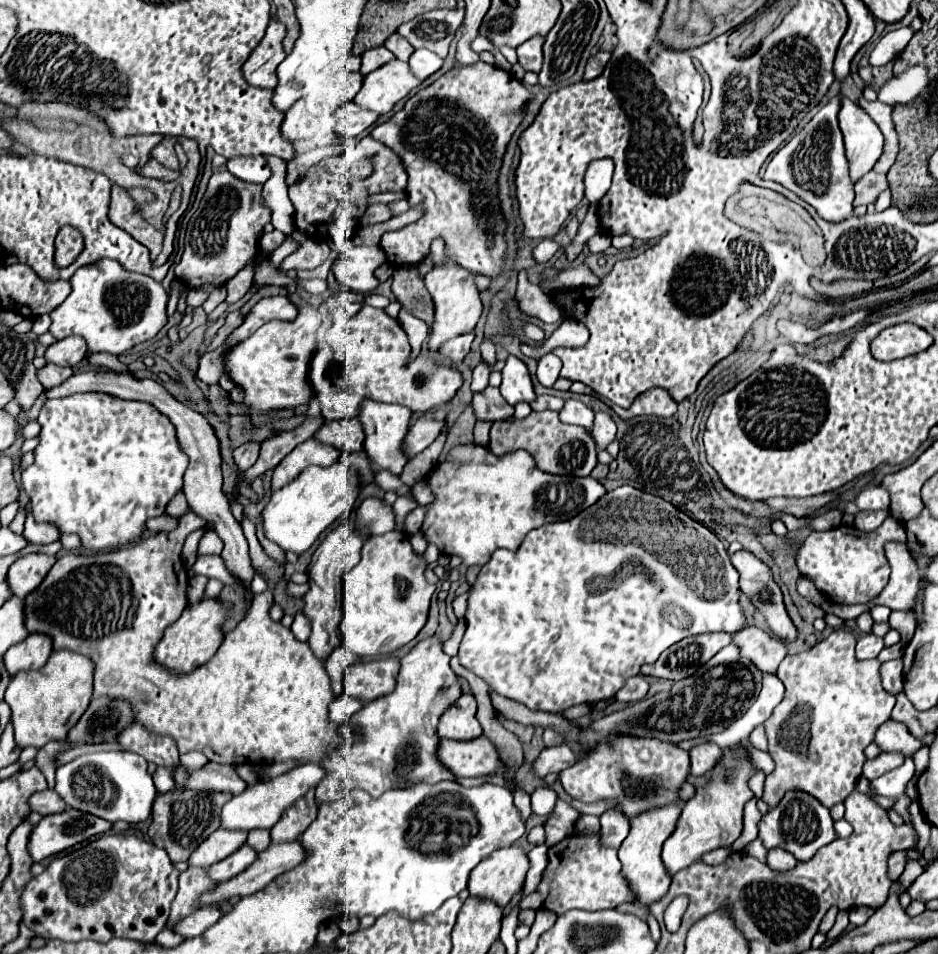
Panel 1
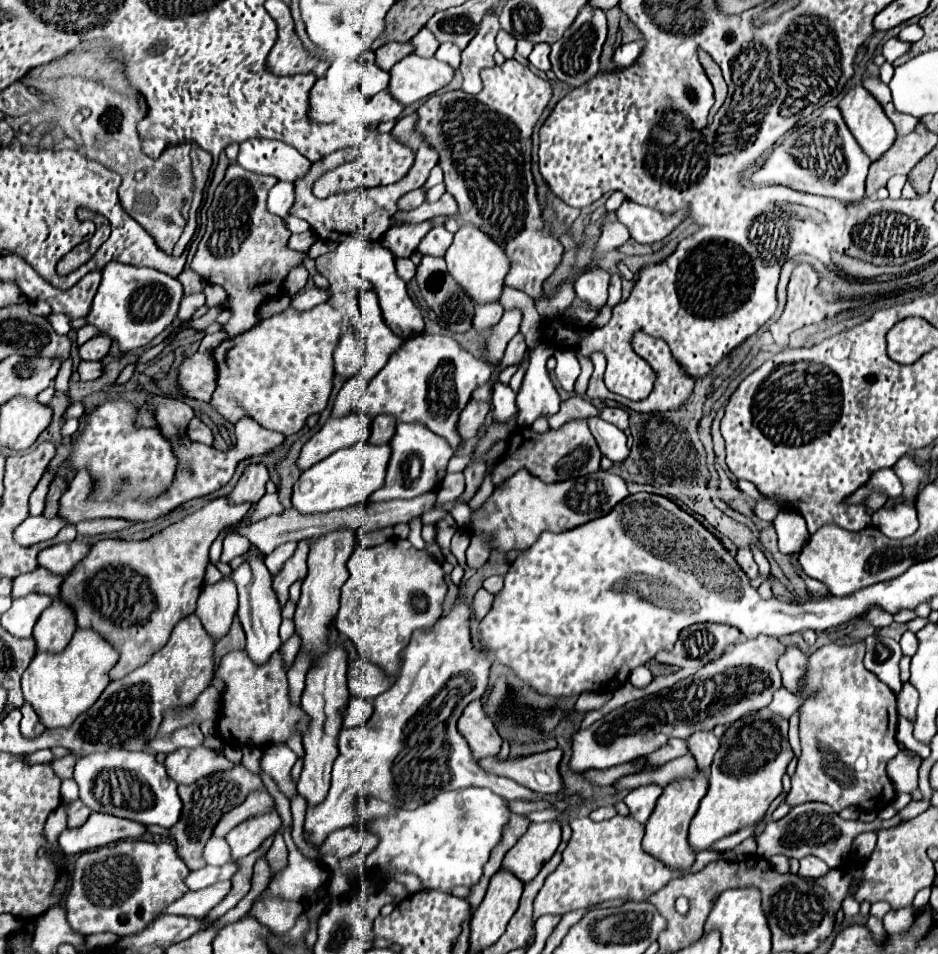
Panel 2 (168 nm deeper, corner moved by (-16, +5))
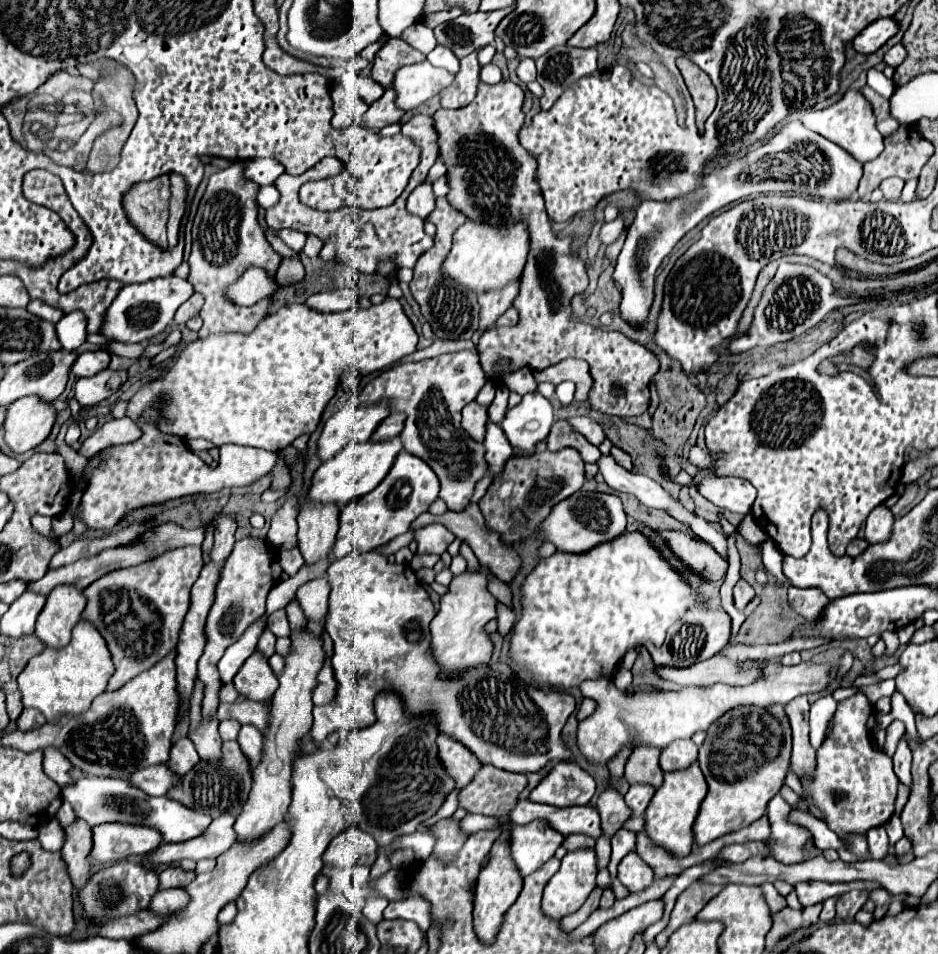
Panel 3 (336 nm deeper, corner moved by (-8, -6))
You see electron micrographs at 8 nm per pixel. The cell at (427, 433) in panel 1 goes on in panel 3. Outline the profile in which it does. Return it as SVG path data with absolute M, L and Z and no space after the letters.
M476 401L468 403L468 405L462 409L462 427L464 427L464 431L468 431L468 435L470 435L472 439L476 439L478 443L484 439L486 421L488 421L486 407L480 407Z

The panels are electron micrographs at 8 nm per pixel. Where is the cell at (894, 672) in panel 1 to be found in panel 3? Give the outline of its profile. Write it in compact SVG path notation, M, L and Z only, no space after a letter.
M902 735L900 743L898 743L898 747L896 747L896 753L894 753L894 771L896 771L898 779L900 779L904 785L910 785L910 783L912 783L910 763L912 763L912 751L910 751L910 747L908 747L906 735Z

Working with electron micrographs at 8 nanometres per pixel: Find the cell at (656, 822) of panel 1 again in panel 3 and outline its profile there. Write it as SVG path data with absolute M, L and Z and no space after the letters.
M694 763L686 769L680 769L680 771L666 773L662 787L656 791L656 795L652 797L652 801L644 813L644 821L646 821L644 831L652 839L652 843L658 847L664 847L672 857L684 859L690 853L692 843L694 843L692 823L698 815L702 799L706 797L706 791L708 791L708 787L706 787L706 781L704 781L704 775L702 775L698 763Z

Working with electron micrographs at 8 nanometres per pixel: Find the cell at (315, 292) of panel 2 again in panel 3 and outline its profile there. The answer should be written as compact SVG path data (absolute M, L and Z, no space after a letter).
M350 289L332 291L332 293L316 293L306 299L306 305L318 313L334 313L334 311L348 311L356 307L356 293Z

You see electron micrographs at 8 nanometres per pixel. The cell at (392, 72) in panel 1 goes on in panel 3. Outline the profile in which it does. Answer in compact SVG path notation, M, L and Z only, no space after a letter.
M428 61L406 65L394 75L392 89L396 91L396 107L412 111L430 97L438 95L454 81L454 75L432 67Z

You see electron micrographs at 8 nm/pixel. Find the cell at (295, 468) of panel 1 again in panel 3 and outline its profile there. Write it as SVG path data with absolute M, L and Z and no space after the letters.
M378 403L372 407L354 407L354 409L340 409L334 413L318 439L318 449L316 455L320 461L328 461L334 455L338 455L350 441L360 441L366 443L374 429L388 417L390 411L386 409L386 403Z

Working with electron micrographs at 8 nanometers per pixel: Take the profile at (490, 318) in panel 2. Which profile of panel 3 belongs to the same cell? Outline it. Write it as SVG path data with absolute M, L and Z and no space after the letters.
M518 281L506 285L500 291L482 293L478 297L478 303L480 303L480 323L478 323L478 329L486 331L488 327L492 327L496 323L496 319L512 305L516 293L518 293Z

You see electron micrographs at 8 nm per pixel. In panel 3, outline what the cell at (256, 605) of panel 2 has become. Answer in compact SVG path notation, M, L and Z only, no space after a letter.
M254 649L254 653L244 661L240 671L234 677L234 687L240 695L252 701L270 701L276 687L278 679L268 665L268 657Z

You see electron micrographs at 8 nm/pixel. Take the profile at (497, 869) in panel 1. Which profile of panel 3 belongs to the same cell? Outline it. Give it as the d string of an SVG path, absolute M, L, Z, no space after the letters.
M532 821L528 825L516 825L512 829L508 849L522 877L538 871L560 847L564 835L554 831L544 821Z

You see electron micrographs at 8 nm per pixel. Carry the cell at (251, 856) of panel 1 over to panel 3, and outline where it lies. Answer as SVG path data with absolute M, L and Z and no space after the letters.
M178 887L178 889L164 889L164 891L158 891L150 903L150 911L154 913L172 913L172 911L178 911L178 909L184 909L184 905L188 905L188 891Z

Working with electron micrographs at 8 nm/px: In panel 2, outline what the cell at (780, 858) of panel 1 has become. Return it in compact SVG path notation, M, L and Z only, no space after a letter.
M806 856L800 860L800 876L804 876L804 878L816 880L816 878L826 876L828 870L830 868L824 862L820 862L816 856Z

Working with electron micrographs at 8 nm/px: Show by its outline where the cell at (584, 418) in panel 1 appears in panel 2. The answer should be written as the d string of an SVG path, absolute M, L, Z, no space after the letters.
M596 416L588 420L588 426L592 428L602 456L610 458L612 462L624 462L630 456L630 448L626 446L626 434L614 424L606 424L604 420L600 420L600 416Z

